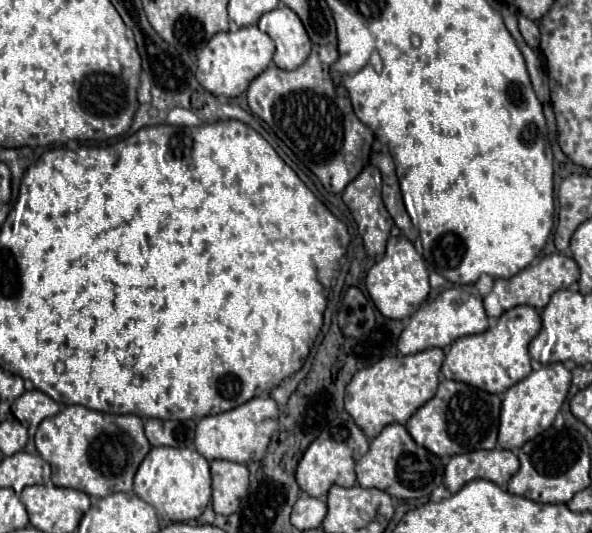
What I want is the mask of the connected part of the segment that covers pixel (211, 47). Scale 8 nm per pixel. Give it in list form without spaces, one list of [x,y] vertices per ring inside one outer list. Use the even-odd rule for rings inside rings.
[[[244,26],[238,30],[218,32],[212,36],[212,40],[202,48],[198,56],[198,82],[212,92],[214,96],[226,96],[234,98],[246,92],[248,84],[268,68],[274,56],[274,44],[272,38],[258,30],[258,26]]]

